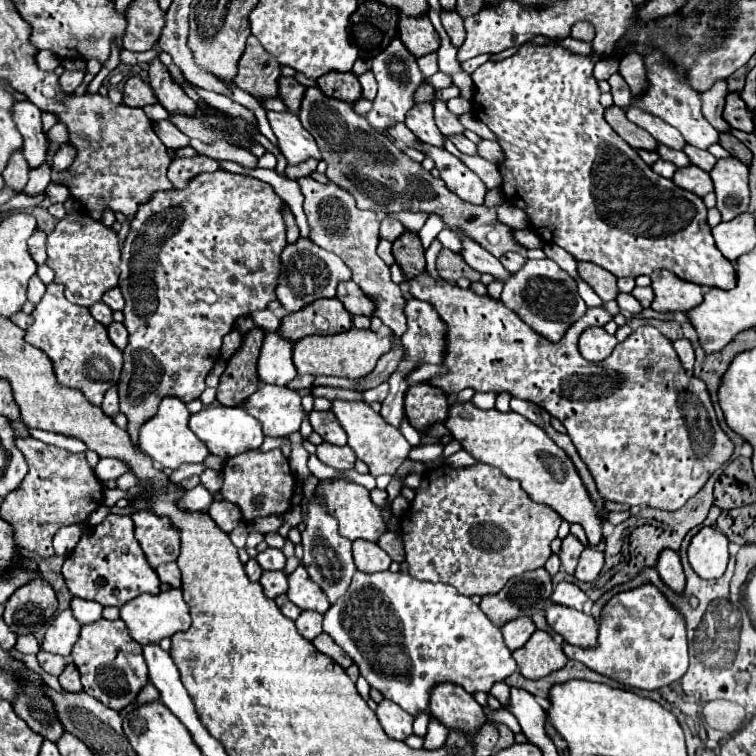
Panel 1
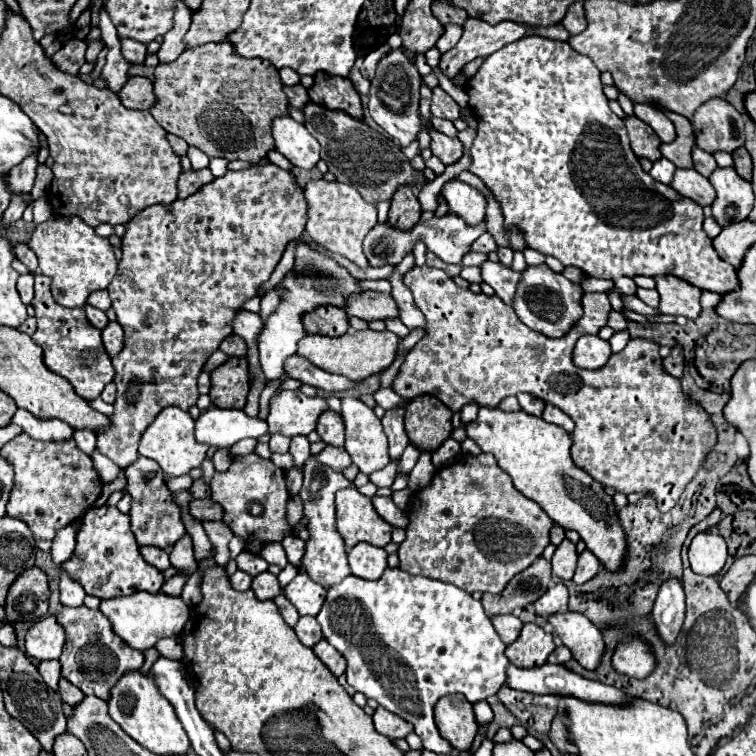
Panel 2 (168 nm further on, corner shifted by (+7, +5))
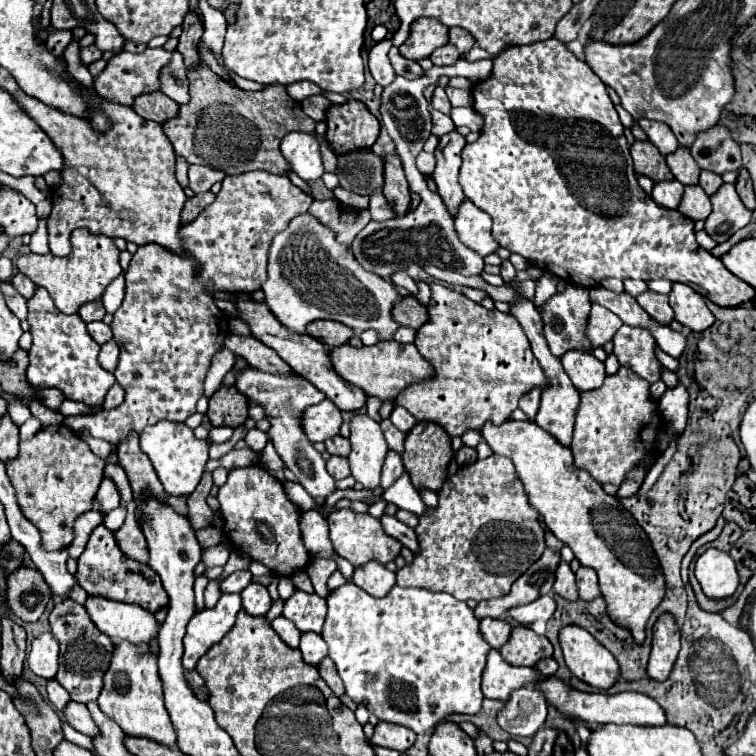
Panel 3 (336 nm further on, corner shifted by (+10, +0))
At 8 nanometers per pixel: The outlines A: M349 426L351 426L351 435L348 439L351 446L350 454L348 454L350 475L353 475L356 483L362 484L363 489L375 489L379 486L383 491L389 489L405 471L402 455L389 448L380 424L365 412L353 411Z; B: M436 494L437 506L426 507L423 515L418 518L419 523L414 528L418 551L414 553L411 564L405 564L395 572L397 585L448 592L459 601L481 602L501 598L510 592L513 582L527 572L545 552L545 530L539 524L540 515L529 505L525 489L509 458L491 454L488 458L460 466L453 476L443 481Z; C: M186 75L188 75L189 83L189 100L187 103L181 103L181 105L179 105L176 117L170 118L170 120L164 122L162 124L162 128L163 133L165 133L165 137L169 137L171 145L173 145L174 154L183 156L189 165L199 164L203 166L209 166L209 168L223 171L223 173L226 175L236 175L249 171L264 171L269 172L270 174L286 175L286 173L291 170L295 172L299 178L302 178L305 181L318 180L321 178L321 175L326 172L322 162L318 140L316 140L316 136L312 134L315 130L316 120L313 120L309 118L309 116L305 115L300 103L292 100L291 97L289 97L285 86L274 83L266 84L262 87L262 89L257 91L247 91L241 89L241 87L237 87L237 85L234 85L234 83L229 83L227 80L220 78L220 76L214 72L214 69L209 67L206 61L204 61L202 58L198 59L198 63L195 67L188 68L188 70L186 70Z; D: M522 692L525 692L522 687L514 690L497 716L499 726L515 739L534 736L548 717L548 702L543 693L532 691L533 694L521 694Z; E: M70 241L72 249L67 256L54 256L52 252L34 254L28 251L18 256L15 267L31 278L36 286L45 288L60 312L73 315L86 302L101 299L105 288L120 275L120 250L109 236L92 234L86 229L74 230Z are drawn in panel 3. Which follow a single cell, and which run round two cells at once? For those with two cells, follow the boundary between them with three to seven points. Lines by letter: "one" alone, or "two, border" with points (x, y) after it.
A: two, border (389, 448), (381, 466), (380, 485)
B: one
C: two, border (311, 133), (293, 130), (289, 131), (280, 140), (280, 154), (290, 169)
D: one
E: one

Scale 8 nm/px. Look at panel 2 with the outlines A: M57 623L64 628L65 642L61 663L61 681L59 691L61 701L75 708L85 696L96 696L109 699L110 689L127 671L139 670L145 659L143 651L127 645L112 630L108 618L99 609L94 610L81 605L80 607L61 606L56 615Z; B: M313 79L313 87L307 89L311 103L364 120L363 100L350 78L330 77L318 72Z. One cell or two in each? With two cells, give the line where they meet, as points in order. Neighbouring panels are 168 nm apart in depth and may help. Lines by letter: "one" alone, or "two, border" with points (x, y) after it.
A: two, border (63, 675), (74, 685), (85, 695)
B: one

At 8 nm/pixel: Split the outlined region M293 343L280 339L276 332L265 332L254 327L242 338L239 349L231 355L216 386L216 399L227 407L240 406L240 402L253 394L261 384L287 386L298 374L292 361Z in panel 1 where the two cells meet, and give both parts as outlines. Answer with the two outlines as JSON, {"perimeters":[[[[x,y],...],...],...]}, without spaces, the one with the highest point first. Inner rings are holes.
{"perimeters":[[[[254,327],[242,338],[239,349],[231,355],[216,386],[216,399],[227,407],[240,406],[240,402],[253,394],[261,383],[256,373],[261,345],[268,332]]],[[[269,332],[261,345],[257,375],[261,384],[287,386],[298,374],[292,361],[293,343]]]]}

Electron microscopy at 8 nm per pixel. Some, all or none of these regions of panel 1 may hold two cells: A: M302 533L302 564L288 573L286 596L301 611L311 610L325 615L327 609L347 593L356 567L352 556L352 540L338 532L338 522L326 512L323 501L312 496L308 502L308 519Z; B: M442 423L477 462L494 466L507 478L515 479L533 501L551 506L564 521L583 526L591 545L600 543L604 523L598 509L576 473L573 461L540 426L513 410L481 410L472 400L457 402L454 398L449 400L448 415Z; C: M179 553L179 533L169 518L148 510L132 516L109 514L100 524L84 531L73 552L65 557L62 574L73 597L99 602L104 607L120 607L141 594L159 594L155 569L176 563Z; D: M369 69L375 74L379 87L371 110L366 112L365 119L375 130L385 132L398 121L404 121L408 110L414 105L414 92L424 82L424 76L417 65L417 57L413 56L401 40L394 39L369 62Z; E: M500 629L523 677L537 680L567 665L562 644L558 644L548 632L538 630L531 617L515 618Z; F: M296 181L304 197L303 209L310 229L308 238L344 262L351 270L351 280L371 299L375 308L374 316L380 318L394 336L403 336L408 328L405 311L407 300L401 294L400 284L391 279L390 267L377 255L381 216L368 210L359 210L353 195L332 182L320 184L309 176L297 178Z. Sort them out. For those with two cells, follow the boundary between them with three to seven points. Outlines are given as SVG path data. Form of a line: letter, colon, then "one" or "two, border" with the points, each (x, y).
A: two, border (302, 563), (310, 579), (324, 593), (331, 605)
B: one
C: two, border (131, 516), (133, 535), (140, 546), (146, 562), (154, 569)
D: one
E: two, border (537, 630), (521, 647), (512, 651)
F: one

